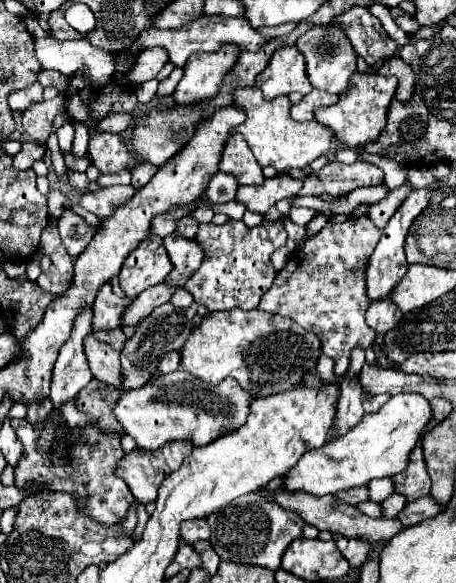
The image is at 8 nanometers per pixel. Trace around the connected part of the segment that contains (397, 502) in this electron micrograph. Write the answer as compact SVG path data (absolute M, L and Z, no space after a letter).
M393 493L387 501L383 501L381 503L381 507L383 507L383 515L382 518L384 519L392 519L396 518L399 509L405 505L407 501L405 501L405 495L399 495L399 493Z

